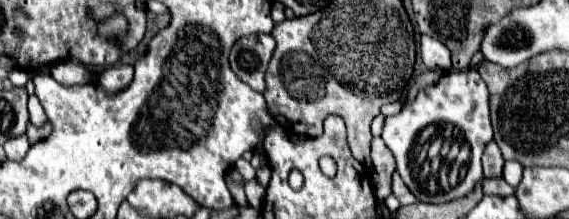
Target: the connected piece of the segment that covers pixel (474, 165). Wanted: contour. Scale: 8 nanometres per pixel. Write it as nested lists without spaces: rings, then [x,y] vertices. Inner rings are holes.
[[[476,68],[470,70],[448,70],[434,86],[424,88],[416,100],[412,104],[404,104],[402,112],[396,116],[388,116],[386,124],[382,128],[382,140],[386,142],[386,146],[392,150],[394,158],[396,158],[396,170],[402,176],[404,184],[410,188],[410,192],[420,200],[420,202],[450,202],[462,196],[468,196],[476,184],[484,178],[482,172],[482,152],[484,146],[492,140],[492,124],[490,124],[490,106],[488,106],[488,90],[484,80],[480,78],[480,74],[476,72]],[[426,124],[454,124],[462,134],[464,134],[464,142],[468,144],[470,152],[468,158],[460,164],[460,178],[458,184],[446,192],[424,192],[412,178],[410,172],[410,150],[416,142],[416,136],[420,134],[422,128],[426,128]]]

